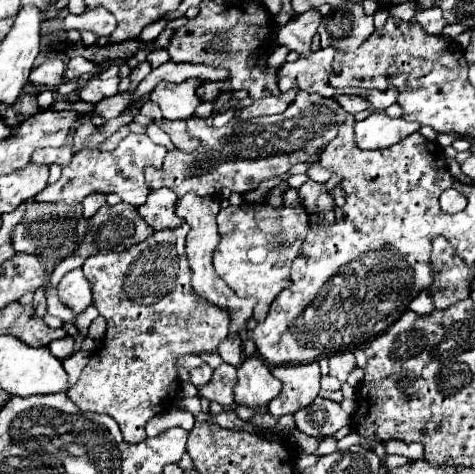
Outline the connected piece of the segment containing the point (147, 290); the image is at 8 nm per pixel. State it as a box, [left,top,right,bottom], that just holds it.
[68,224,230,444]

